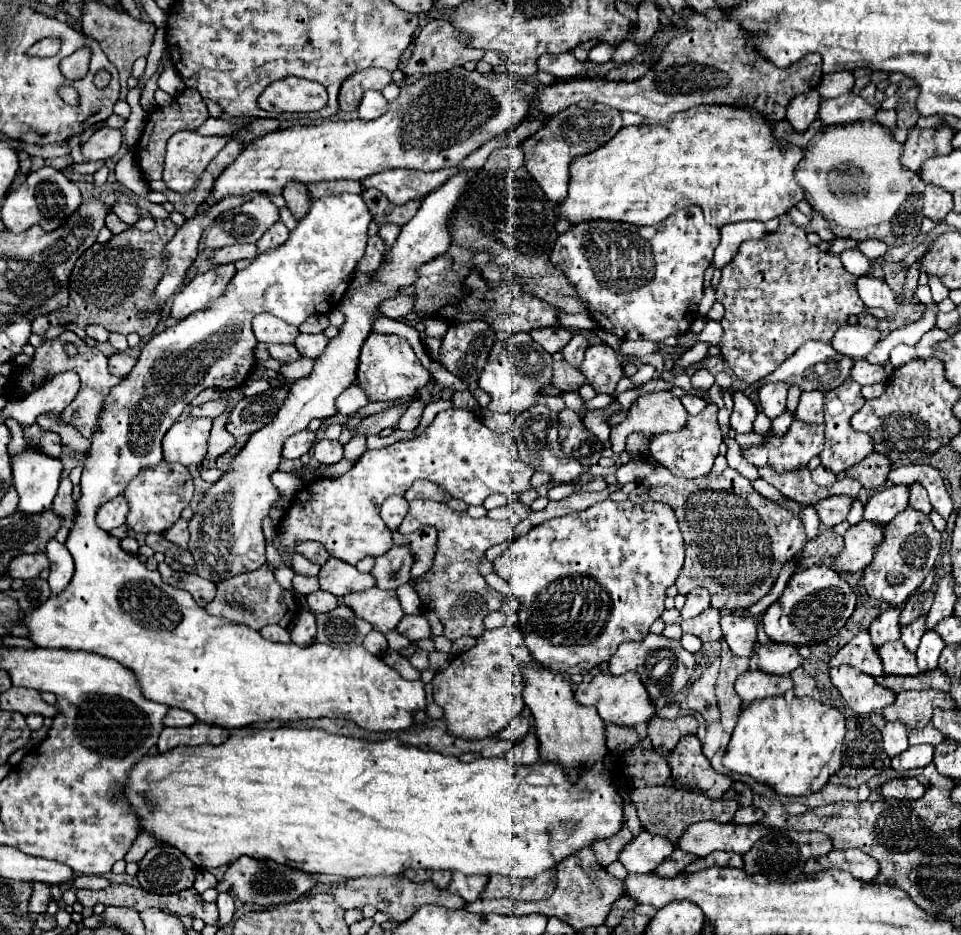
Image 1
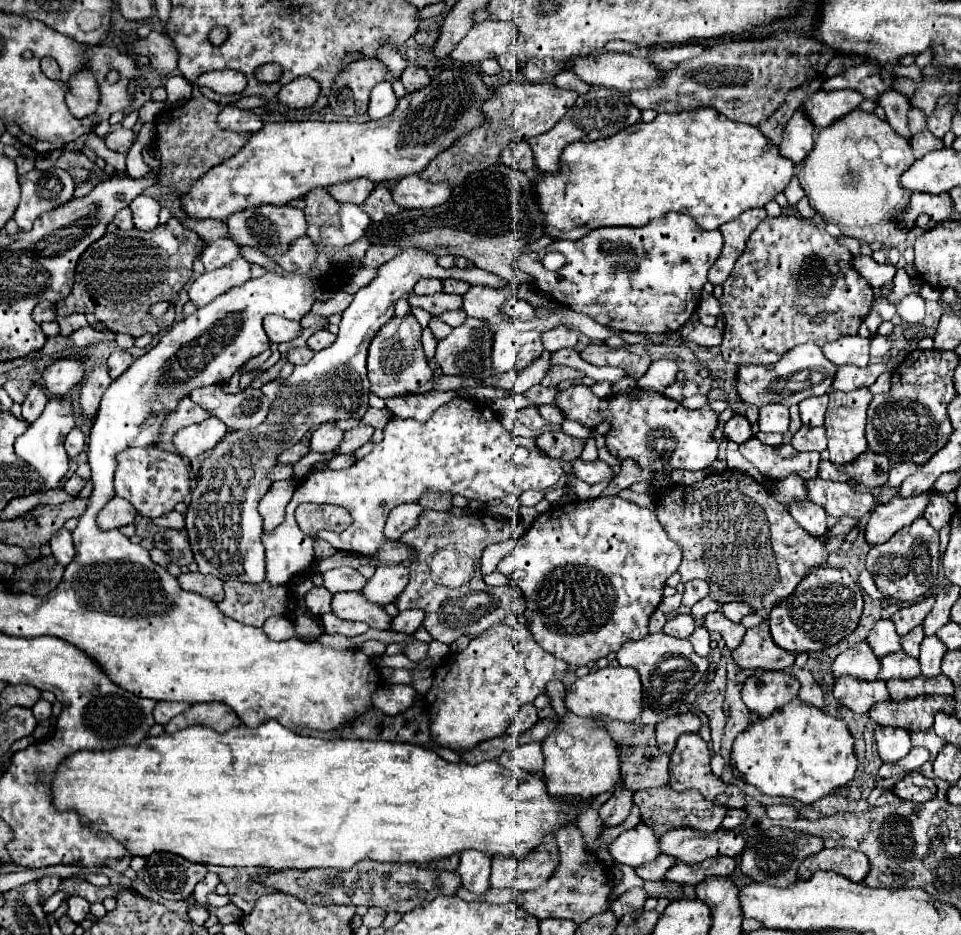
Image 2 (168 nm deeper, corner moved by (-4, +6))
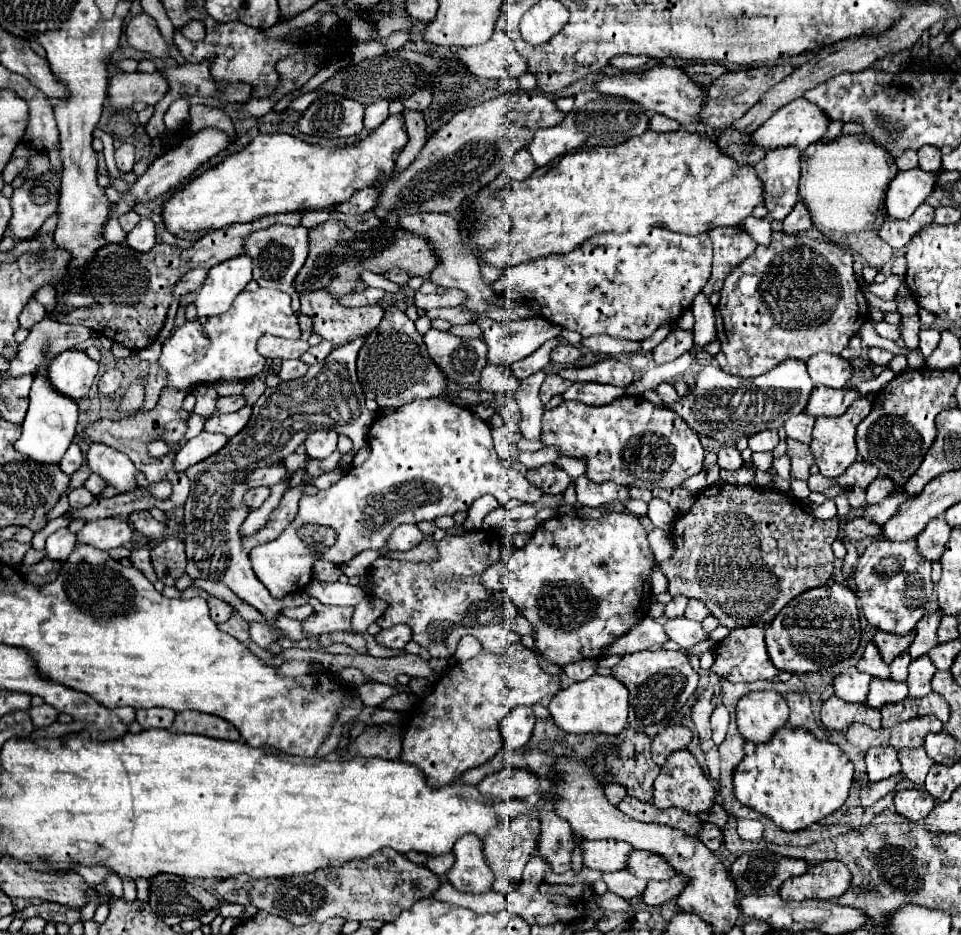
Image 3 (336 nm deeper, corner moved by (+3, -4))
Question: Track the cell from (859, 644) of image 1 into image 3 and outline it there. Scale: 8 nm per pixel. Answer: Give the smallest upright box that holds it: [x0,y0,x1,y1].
[833,666,871,704]

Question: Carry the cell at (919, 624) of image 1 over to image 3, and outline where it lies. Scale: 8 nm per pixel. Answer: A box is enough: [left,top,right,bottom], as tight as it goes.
[889,652,911,682]

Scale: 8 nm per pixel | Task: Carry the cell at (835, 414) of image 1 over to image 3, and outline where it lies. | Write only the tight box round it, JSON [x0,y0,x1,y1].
[811,396,871,478]

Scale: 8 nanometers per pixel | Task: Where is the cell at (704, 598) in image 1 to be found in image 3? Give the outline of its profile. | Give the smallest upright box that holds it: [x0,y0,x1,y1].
[665,596,689,618]

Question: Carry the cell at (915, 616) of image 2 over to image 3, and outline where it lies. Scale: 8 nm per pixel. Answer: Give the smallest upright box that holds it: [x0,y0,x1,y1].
[873,630,915,664]

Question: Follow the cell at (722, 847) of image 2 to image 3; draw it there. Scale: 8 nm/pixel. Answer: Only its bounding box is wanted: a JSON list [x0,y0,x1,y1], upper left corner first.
[629,850,679,880]

